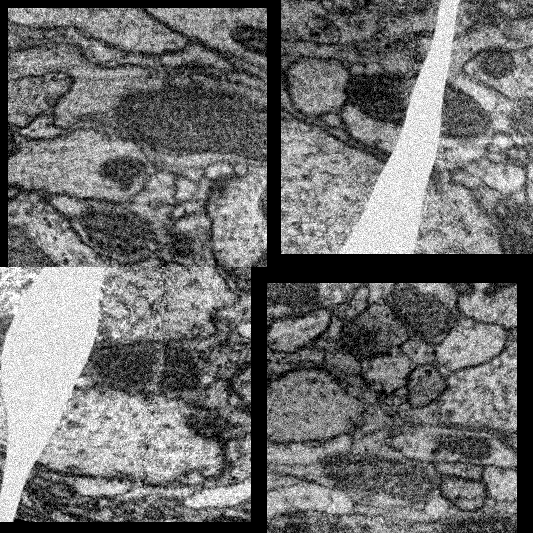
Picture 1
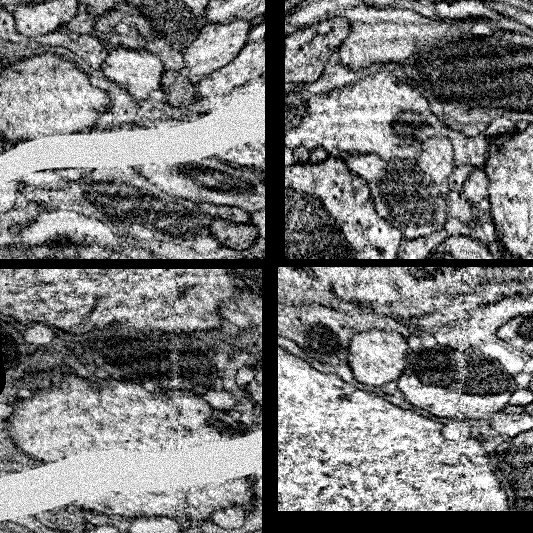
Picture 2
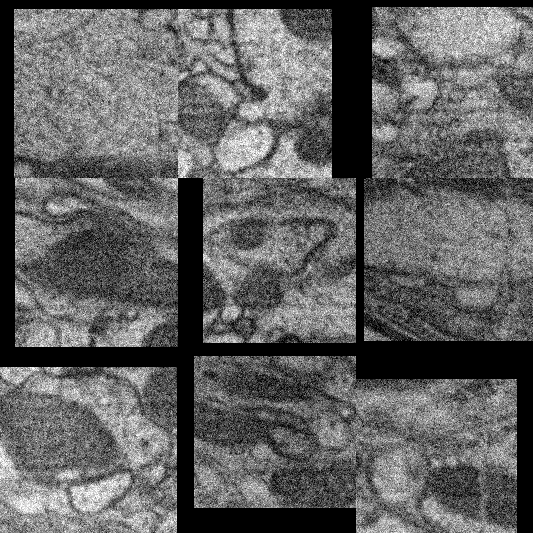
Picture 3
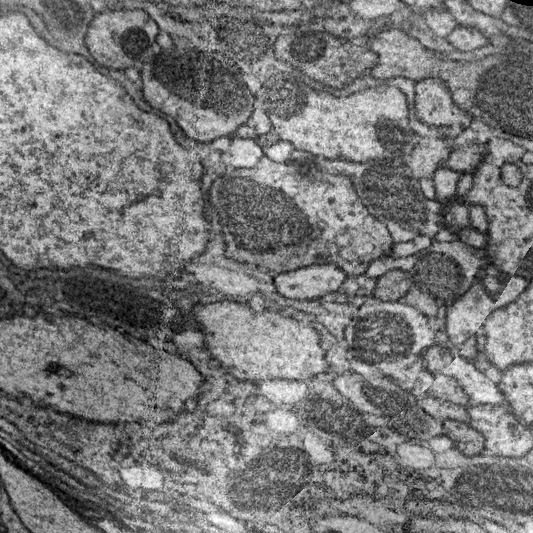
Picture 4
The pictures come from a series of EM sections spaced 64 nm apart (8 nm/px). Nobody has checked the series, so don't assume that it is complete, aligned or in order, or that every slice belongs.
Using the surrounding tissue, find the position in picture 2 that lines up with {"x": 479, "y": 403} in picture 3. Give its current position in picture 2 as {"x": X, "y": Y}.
{"x": 456, "y": 279}

